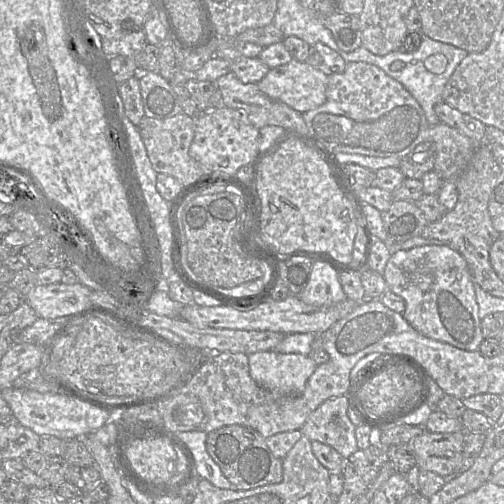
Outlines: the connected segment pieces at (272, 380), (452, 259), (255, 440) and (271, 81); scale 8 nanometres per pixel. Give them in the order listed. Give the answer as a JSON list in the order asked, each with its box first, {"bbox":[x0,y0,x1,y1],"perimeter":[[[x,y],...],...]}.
[{"bbox":[248,350,316,394],"perimeter":[[[275,350],[248,355],[249,374],[255,383],[273,394],[301,394],[316,370],[311,356]]]},{"bbox":[383,245,484,351],"perimeter":[[[423,245],[394,252],[385,268],[383,277],[388,290],[405,301],[405,320],[420,334],[448,343],[466,351],[477,351],[484,341],[479,317],[479,305],[474,288],[474,278],[464,257],[447,245]]]},{"bbox":[206,424,282,491],"perimeter":[[[234,424],[214,430],[208,433],[206,449],[236,490],[245,491],[282,481],[282,460],[274,457],[266,439],[251,427]]]},{"bbox":[257,59,328,113],"perimeter":[[[293,59],[270,69],[257,85],[271,99],[304,113],[326,101],[327,79],[328,75],[307,62]]]}]

